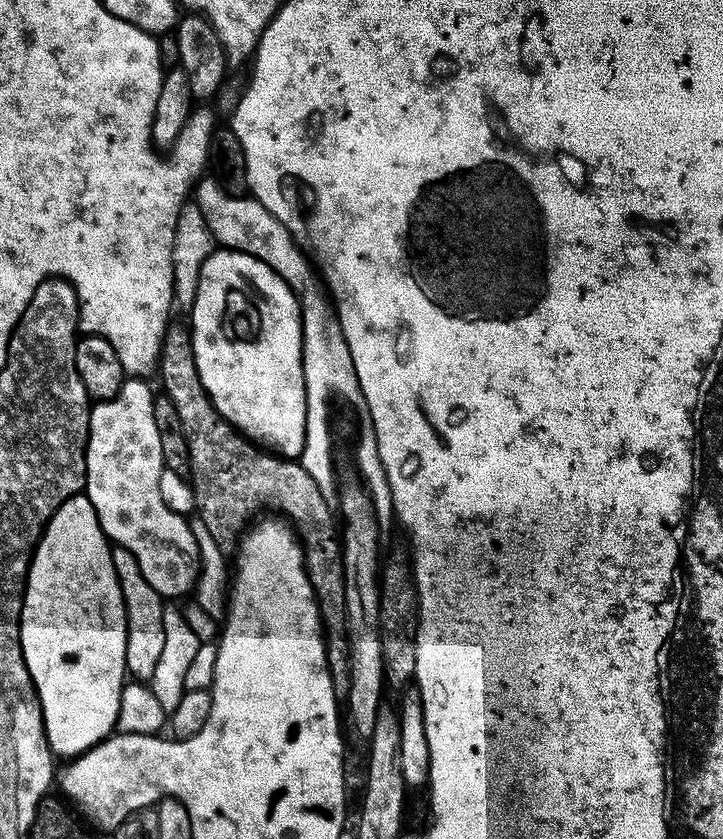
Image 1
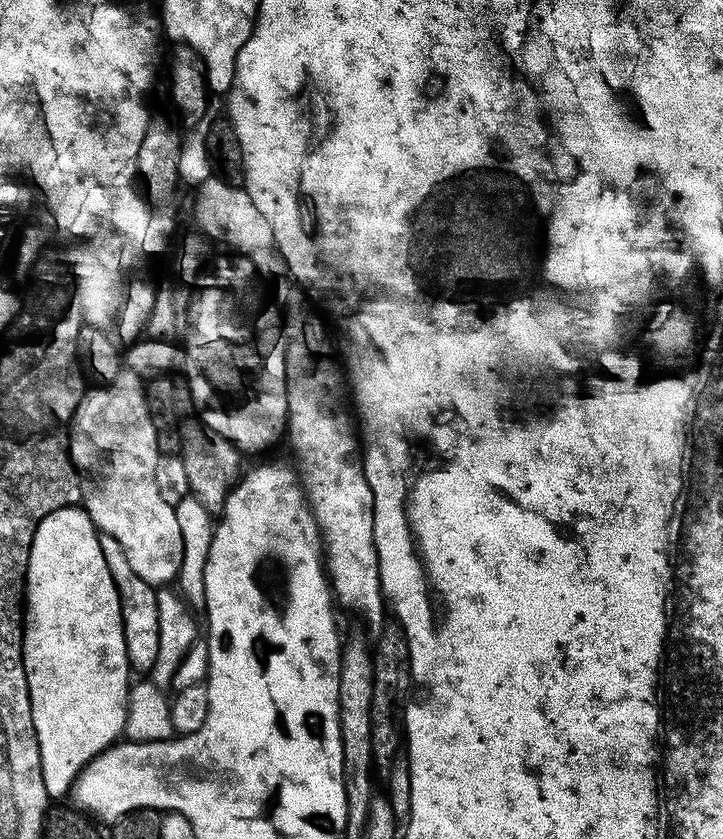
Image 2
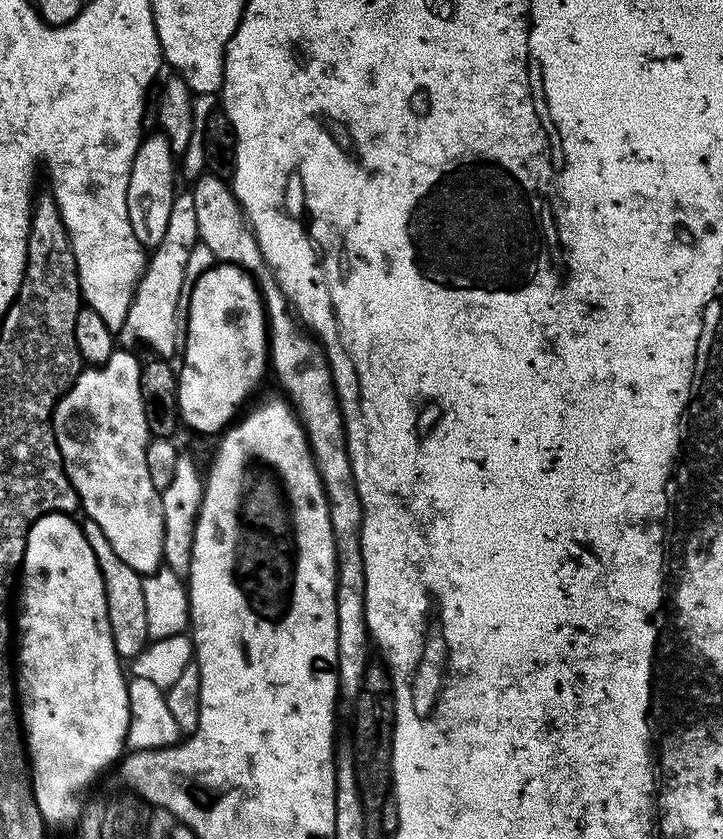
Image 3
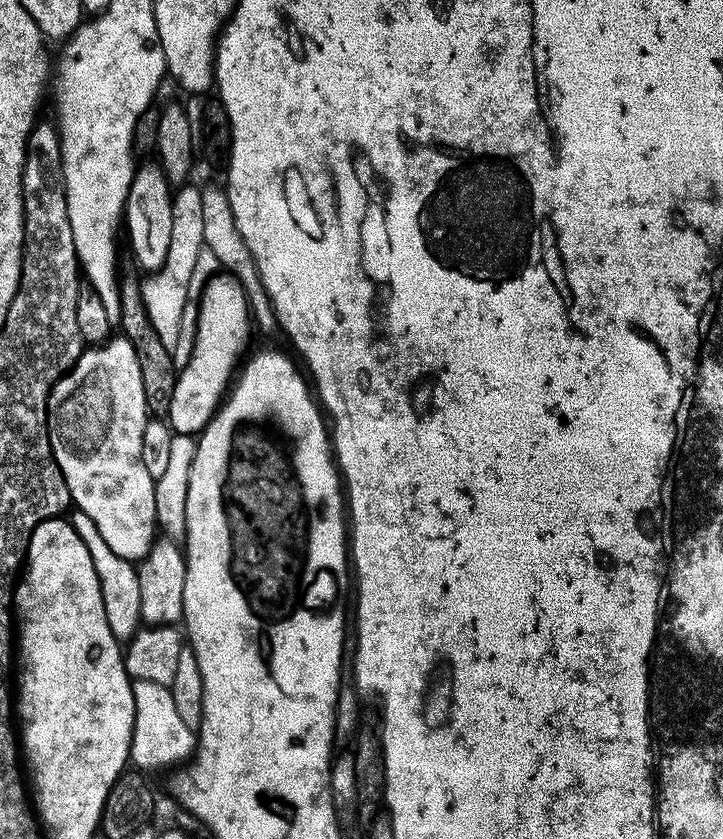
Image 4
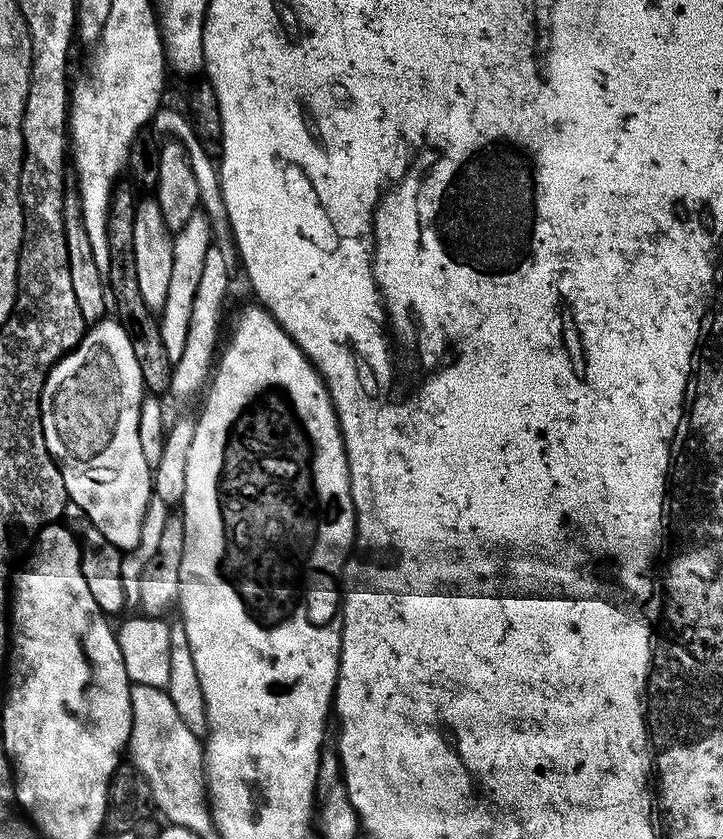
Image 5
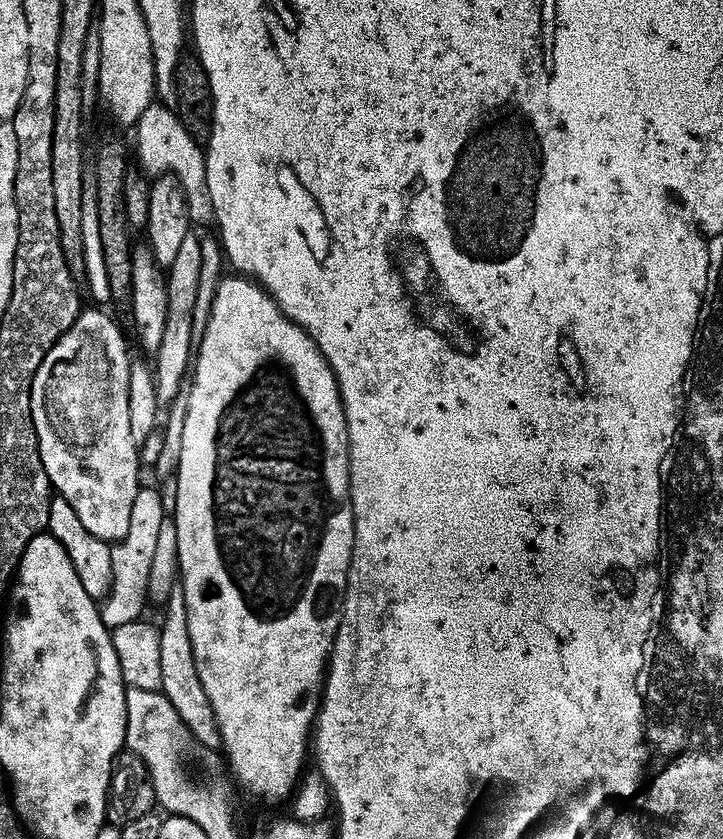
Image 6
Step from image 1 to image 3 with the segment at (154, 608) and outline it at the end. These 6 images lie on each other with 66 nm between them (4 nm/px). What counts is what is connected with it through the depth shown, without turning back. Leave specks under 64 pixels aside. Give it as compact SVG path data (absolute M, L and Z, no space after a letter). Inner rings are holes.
M85 519L82 527L86 534L86 542L90 542L90 550L94 550L98 558L98 566L106 590L106 610L110 618L110 630L116 651L121 654L143 652L150 644L146 626L146 598L142 594L144 576L135 572L130 566L126 566L126 562L122 562L122 558L114 554L114 546L110 546L110 538L102 534L102 526L98 526L98 522Z

